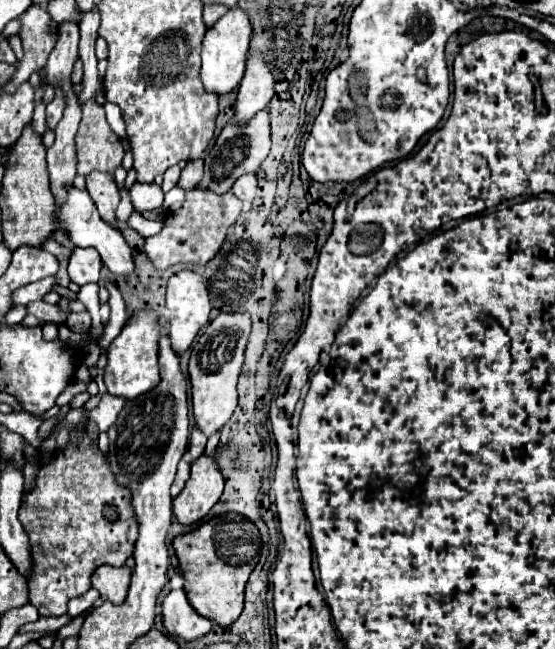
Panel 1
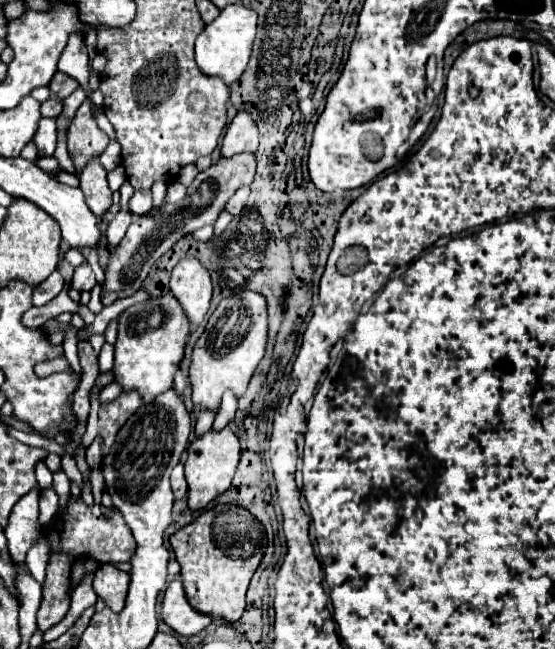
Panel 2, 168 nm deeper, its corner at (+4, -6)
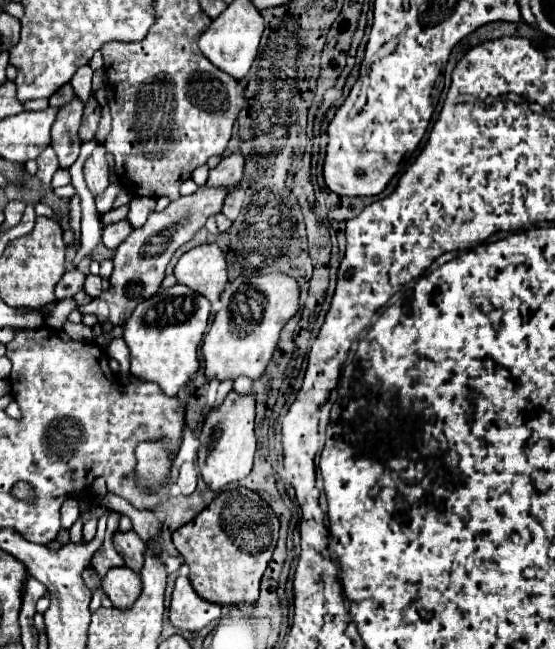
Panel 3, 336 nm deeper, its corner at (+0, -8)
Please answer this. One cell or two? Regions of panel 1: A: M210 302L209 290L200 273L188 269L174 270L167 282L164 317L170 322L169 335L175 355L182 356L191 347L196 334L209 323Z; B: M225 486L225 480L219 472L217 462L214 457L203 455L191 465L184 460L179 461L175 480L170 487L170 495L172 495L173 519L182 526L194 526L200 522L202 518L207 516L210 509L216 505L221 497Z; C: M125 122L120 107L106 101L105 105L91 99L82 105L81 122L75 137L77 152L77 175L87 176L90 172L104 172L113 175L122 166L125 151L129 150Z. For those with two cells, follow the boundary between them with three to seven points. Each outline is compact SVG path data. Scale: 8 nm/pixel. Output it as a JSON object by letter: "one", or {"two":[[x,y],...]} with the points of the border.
{"A":"one","B":{"two":[[191,465],[189,478],[173,497]]},"C":{"two":[[105,105],[106,121],[119,137],[124,151]]}}

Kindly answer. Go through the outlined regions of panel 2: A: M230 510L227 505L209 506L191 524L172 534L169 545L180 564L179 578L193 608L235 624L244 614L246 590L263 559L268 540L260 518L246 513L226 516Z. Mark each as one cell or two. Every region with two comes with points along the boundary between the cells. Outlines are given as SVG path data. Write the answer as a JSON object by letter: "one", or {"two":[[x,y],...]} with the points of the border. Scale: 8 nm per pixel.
{"A":"one"}

